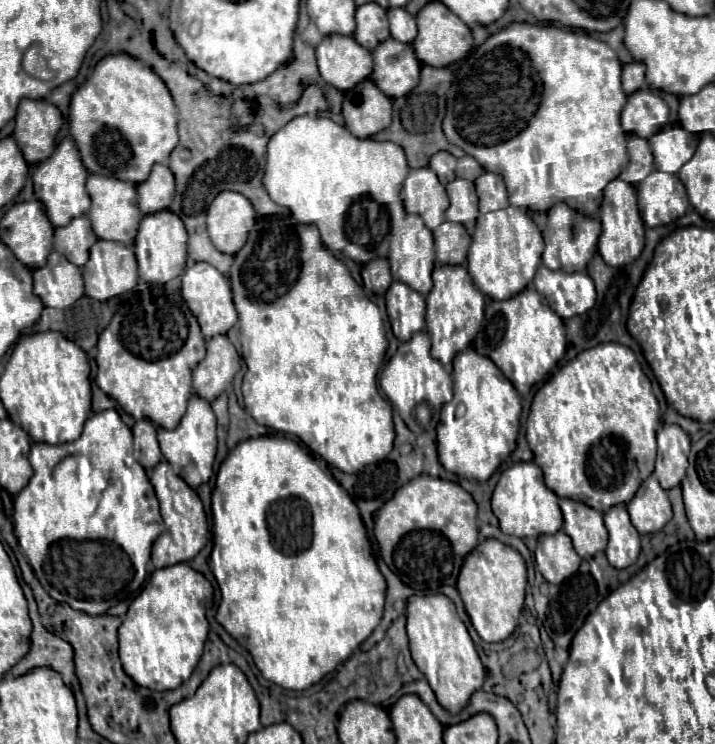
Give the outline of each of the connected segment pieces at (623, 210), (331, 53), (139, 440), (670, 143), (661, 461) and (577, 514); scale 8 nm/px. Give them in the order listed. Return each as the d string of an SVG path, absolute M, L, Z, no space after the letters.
M616 178L604 188L600 220L602 220L602 234L598 242L598 252L602 260L614 268L632 264L644 248L644 222L636 206L636 190L628 182Z
M330 34L316 48L320 76L338 90L352 90L372 70L372 52L358 46L352 36Z
M138 420L132 428L134 432L134 454L136 460L146 468L154 468L160 460L160 448L158 448L158 440L156 440L156 426L150 420Z
M668 126L648 140L654 156L654 166L660 172L676 174L696 152L698 136L682 130L680 126Z
M664 424L658 430L658 458L654 476L664 490L680 486L690 454L691 440L678 424Z
M562 498L560 510L564 514L562 530L570 536L578 556L592 558L596 552L606 548L608 532L602 522L602 512L572 498Z

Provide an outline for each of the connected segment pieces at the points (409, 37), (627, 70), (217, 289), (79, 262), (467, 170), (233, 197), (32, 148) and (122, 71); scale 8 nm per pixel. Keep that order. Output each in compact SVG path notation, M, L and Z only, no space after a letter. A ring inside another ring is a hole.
M394 8L388 10L388 20L390 20L390 34L394 40L412 44L416 38L416 20L412 14L408 14L404 8Z
M630 62L622 70L622 88L626 94L632 94L644 88L644 66L642 62Z
M196 262L190 268L186 268L186 272L182 276L182 298L188 304L190 312L196 316L204 338L226 334L238 322L228 278L206 262Z
M78 216L68 226L54 230L54 250L64 254L66 260L76 266L84 266L88 262L88 250L96 240L98 238L94 236L86 216Z
M462 156L458 160L458 168L456 168L456 176L458 178L466 178L466 180L476 180L482 174L482 166L472 158L472 156Z
M222 192L206 210L206 226L216 250L234 256L248 238L256 222L256 212L248 198L234 192Z
M22 100L16 114L14 140L28 164L46 160L62 126L62 112L46 100Z
M110 54L96 64L92 76L74 92L74 114L70 104L70 126L70 136L76 142L82 164L90 174L102 174L132 184L142 184L150 176L152 166L166 162L178 144L176 106L170 90L150 66L128 54Z

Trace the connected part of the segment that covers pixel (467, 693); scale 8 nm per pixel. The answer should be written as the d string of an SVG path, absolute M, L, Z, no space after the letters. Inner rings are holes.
M444 594L432 596L412 596L406 608L406 630L410 638L412 660L418 670L426 676L430 688L436 694L438 704L450 712L458 714L462 708L468 706L472 694L482 688L486 670L480 662L480 656L474 648L474 642L456 614L456 608L450 598Z

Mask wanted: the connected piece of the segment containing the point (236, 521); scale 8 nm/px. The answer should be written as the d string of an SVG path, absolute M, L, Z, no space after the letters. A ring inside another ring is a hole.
M260 436L260 438L248 438L240 442L228 458L222 462L218 476L216 476L216 496L212 498L212 520L214 520L214 550L210 554L210 570L216 576L216 582L222 592L222 602L216 614L216 620L228 630L230 636L238 640L240 646L244 646L252 658L262 676L282 688L288 690L306 690L312 684L320 682L328 672L332 672L340 662L348 660L354 650L372 634L372 630L378 626L382 612L384 612L384 598L386 598L386 582L380 574L376 560L370 554L370 540L364 528L364 522L360 518L358 508L354 506L352 498L346 494L346 490L334 482L332 474L322 470L314 456L310 456L308 450L304 450L298 442L290 438L280 436ZM230 586L236 586L236 590L242 594L242 600L232 604L232 592Z

